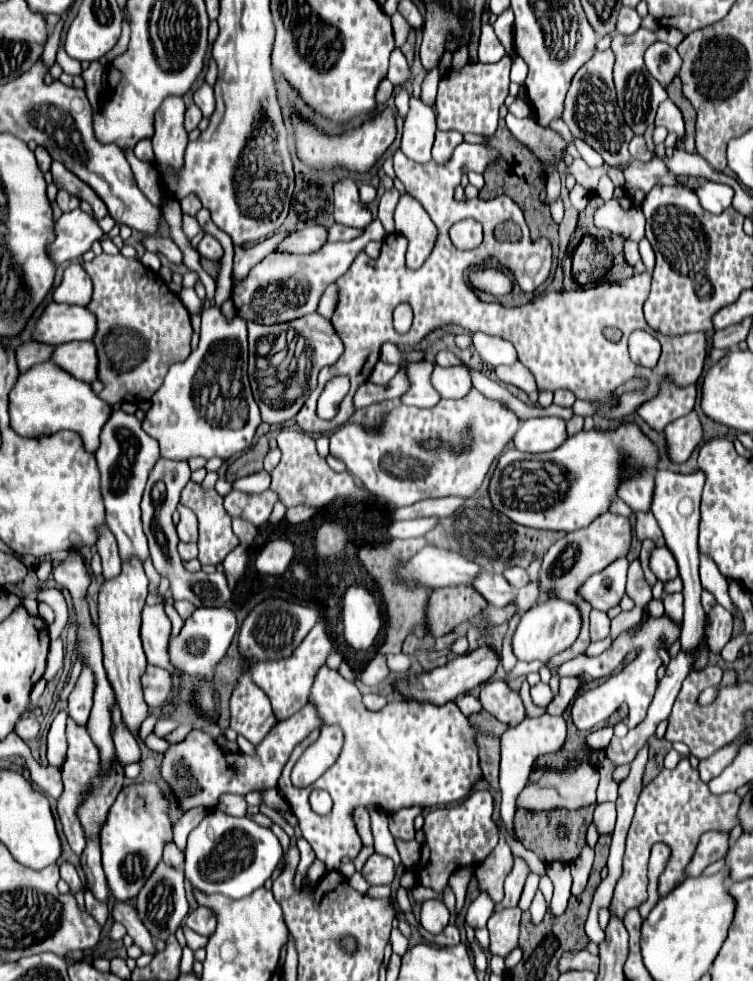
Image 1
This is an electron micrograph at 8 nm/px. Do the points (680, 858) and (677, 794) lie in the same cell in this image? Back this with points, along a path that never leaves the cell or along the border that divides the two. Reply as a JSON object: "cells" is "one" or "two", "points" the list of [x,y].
{"cells":"one","points":[[674,828],[671,808]]}

